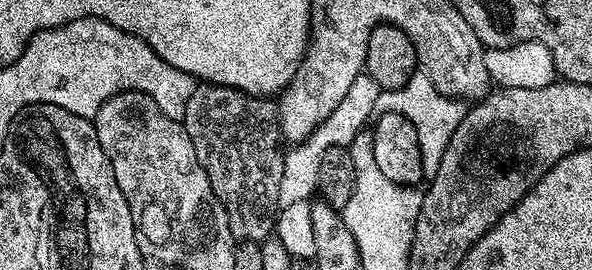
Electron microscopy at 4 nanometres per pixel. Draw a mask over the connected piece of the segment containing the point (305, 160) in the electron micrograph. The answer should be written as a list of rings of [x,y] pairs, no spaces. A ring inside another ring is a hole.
[[[367,74],[357,76],[355,82],[351,82],[351,86],[347,89],[347,94],[343,94],[339,106],[335,106],[335,110],[313,131],[308,139],[302,144],[290,147],[284,153],[285,165],[283,166],[283,178],[279,182],[279,198],[277,199],[281,208],[291,206],[294,202],[309,200],[312,192],[318,191],[318,176],[324,154],[331,146],[348,148],[357,132],[366,131],[367,125],[374,119],[377,112],[375,98],[379,98],[382,90],[375,82],[375,78],[371,78]]]

